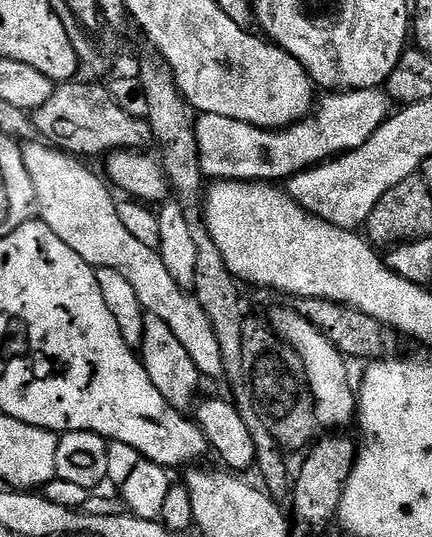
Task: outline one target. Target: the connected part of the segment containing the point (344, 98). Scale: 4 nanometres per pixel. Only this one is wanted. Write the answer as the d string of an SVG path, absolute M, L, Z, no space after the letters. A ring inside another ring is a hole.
M378 88L357 92L329 91L321 96L324 97L321 100L319 97L314 114L289 128L259 128L209 112L197 115L197 156L205 177L212 182L287 182L307 168L315 168L326 160L362 146L362 142L366 142L378 126L385 124L390 115L387 91Z

